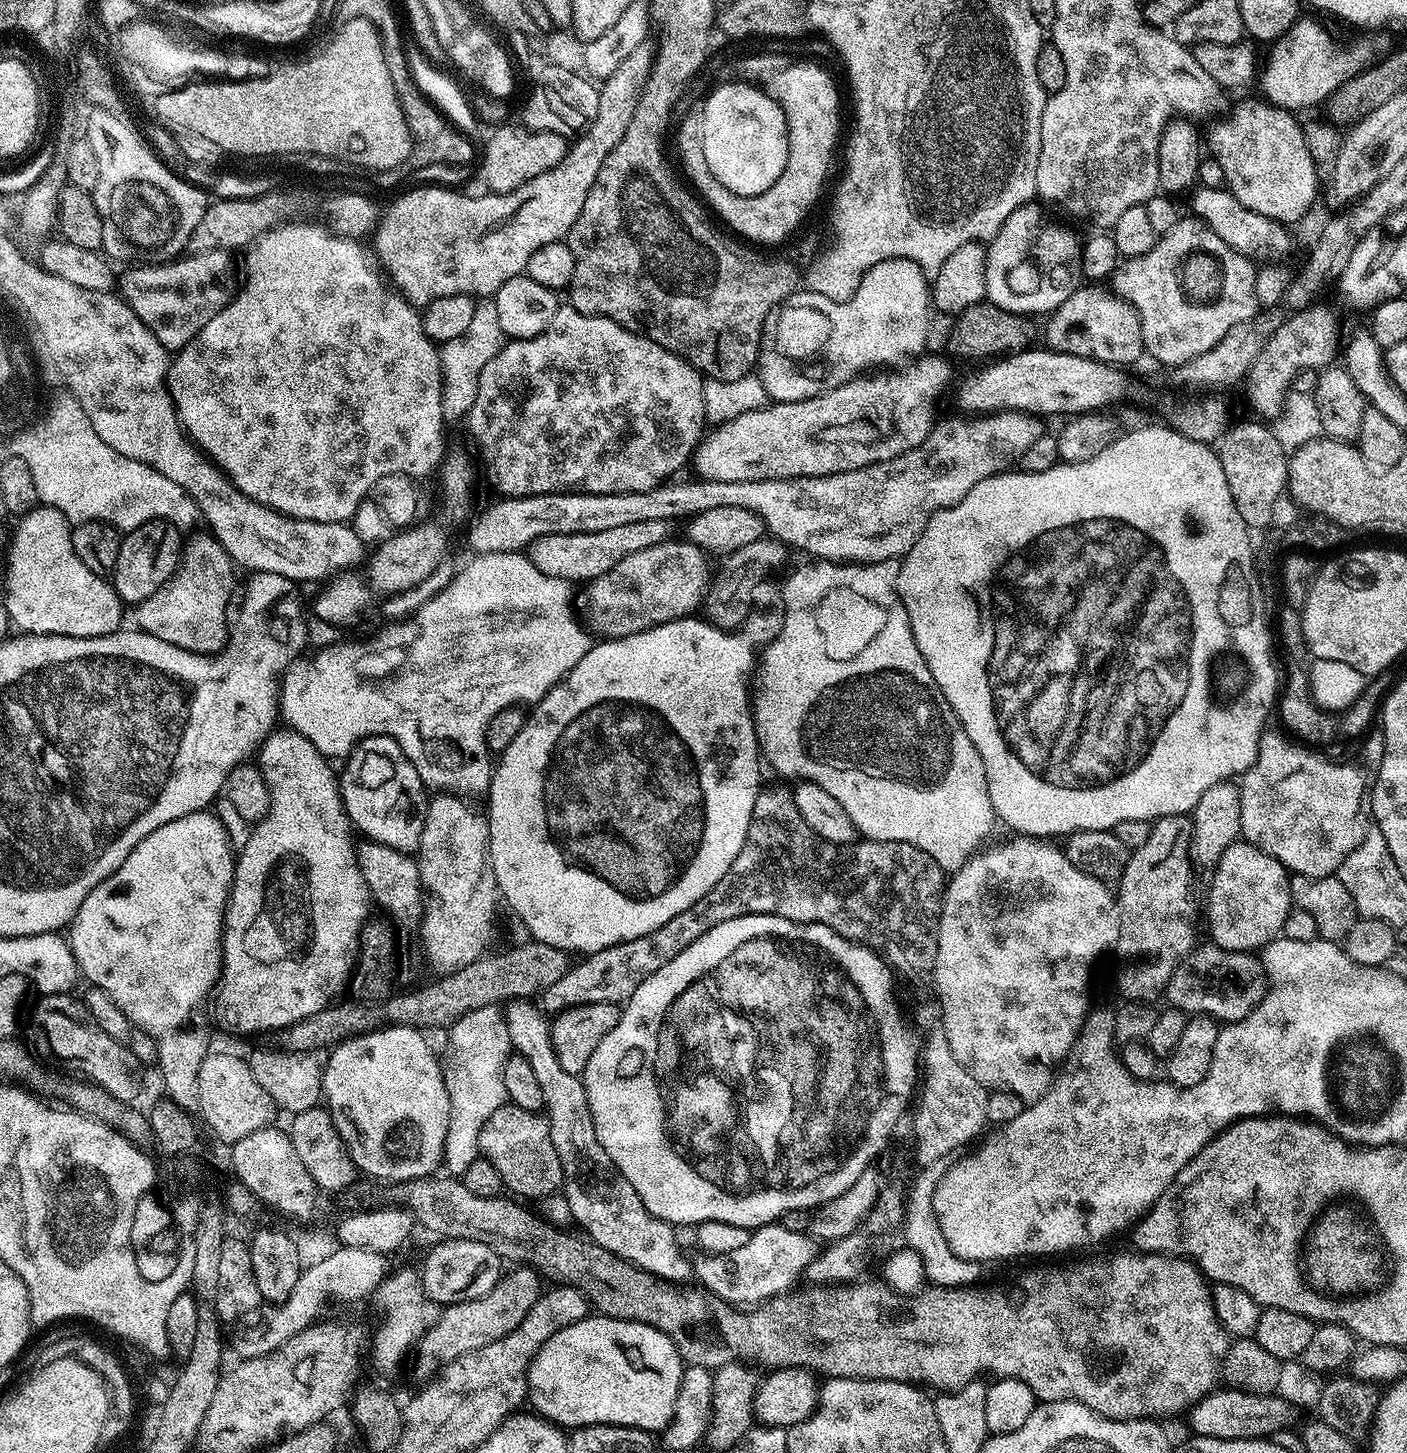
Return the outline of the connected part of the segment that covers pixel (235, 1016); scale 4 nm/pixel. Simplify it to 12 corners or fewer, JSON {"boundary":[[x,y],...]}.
{"boundary":[[287,726],[234,860],[236,1032],[345,991],[369,919],[340,782]]}

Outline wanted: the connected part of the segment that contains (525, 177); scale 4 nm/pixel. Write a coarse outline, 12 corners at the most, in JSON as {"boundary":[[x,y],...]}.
{"boundary":[[500,126],[484,144],[484,184],[503,194],[568,152],[553,132]]}

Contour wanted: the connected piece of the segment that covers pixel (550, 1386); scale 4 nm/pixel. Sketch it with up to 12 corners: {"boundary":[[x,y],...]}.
{"boundary":[[589,1314],[545,1342],[530,1404],[565,1429],[672,1422],[685,1363]]}

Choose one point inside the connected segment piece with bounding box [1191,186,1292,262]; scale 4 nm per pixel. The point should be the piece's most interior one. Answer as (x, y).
(1255, 236)

